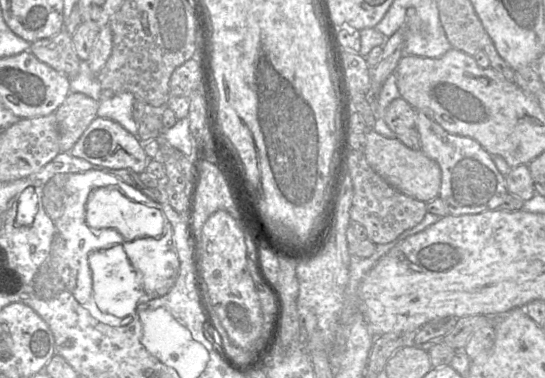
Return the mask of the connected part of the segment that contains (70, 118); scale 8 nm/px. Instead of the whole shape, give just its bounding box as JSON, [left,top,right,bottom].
[55,93,99,152]

